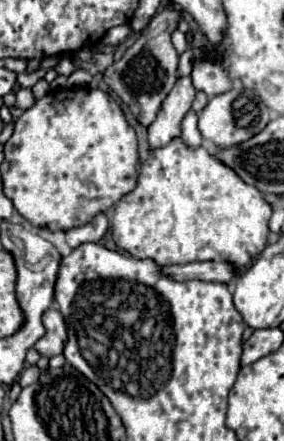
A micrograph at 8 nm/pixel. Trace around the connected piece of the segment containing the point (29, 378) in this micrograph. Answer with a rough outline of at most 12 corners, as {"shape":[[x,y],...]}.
{"shape":[[31,365],[21,371],[19,385],[35,383],[39,379],[39,367]]}

